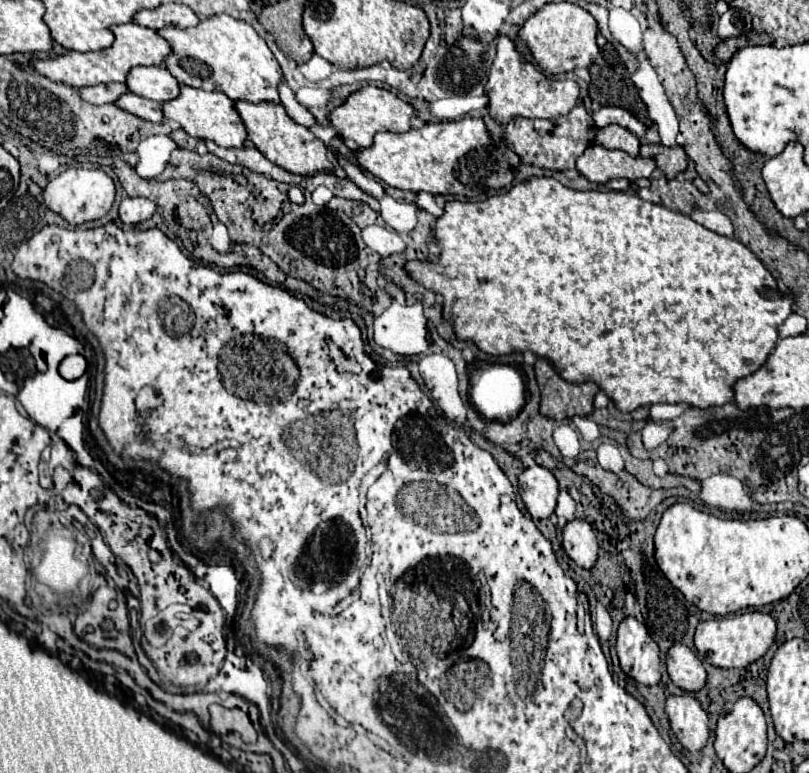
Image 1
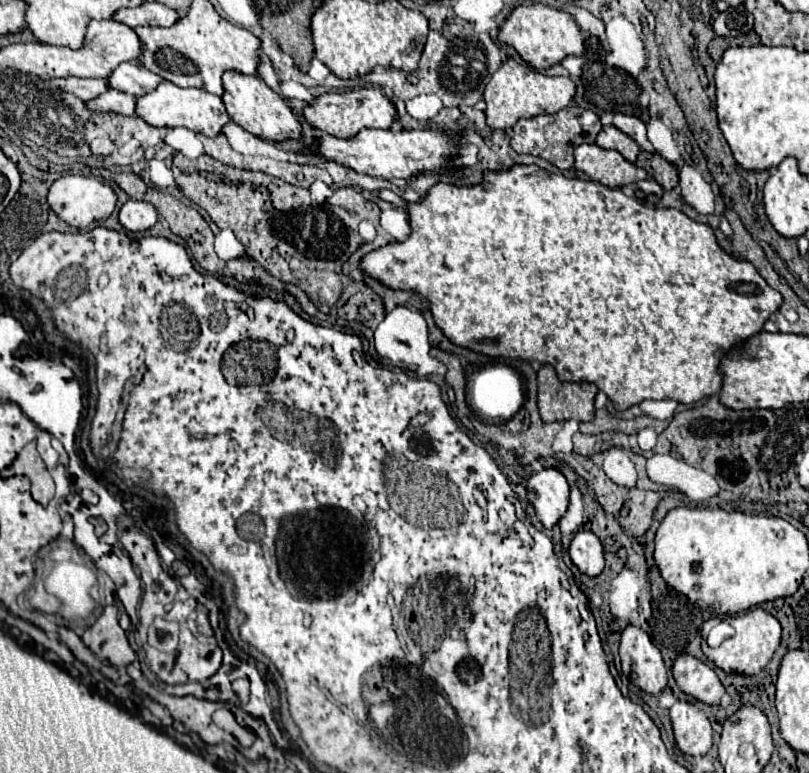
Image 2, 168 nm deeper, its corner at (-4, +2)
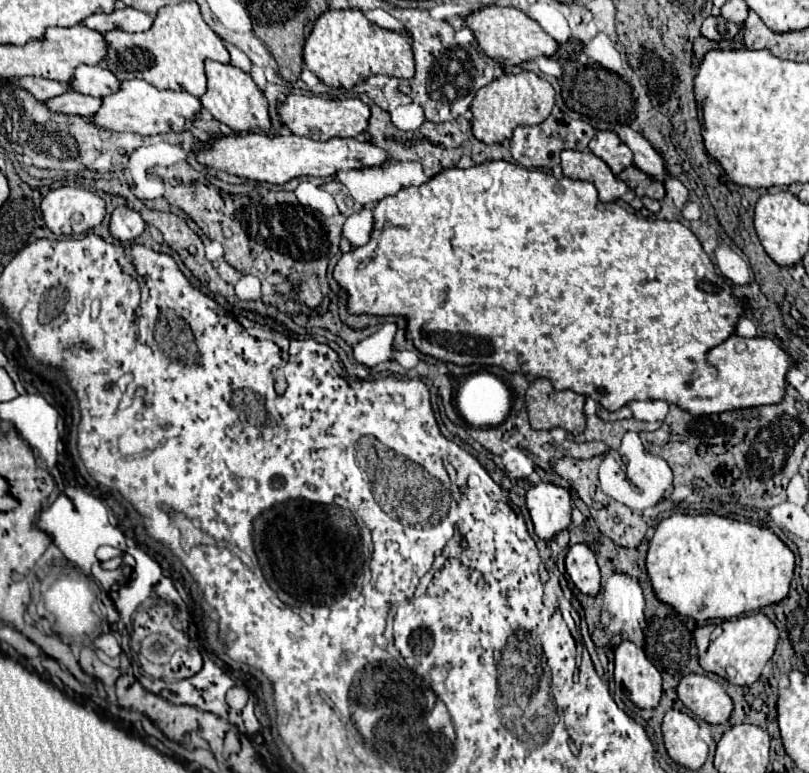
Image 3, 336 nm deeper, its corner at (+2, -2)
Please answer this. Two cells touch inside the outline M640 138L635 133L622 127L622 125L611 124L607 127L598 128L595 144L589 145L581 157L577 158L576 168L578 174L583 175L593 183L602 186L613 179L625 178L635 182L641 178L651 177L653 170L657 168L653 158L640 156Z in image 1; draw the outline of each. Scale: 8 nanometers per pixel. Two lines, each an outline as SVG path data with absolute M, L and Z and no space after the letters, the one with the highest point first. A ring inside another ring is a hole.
M611 124L607 127L598 128L594 138L596 145L603 145L607 149L625 151L630 157L640 156L640 138L635 133L622 127L622 125Z
M589 145L581 157L577 158L578 174L602 186L613 179L625 178L635 182L651 177L657 168L653 158L630 157L625 151L607 149L603 145Z

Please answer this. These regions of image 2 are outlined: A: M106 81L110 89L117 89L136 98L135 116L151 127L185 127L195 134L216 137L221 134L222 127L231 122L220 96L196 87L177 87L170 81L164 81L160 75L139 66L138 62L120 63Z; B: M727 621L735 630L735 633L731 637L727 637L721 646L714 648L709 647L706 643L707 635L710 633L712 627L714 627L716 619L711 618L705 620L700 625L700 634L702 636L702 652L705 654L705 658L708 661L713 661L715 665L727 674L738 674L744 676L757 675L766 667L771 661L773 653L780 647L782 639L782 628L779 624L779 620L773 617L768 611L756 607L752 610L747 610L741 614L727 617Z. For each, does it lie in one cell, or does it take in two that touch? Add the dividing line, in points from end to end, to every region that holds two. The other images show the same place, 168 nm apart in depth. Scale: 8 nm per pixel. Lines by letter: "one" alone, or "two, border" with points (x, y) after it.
A: two, border (163, 81), (147, 93), (136, 98)
B: one

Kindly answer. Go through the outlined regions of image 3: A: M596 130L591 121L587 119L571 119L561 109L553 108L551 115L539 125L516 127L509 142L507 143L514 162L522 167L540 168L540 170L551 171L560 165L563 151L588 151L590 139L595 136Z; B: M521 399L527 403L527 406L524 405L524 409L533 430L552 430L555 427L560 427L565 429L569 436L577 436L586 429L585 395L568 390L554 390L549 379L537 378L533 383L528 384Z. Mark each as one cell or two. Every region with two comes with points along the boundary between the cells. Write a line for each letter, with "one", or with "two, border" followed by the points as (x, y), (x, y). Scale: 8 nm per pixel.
A: one
B: one

